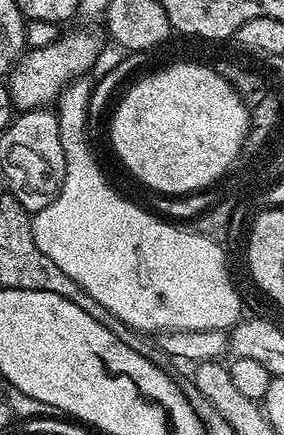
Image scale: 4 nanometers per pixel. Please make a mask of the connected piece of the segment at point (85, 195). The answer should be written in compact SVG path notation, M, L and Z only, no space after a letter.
M84 76L74 78L71 83L63 89L57 99L57 113L59 115L59 131L61 132L61 148L65 148L65 180L59 185L57 196L45 208L34 211L31 219L33 240L37 247L45 255L49 256L53 263L57 264L65 272L65 276L75 280L81 288L93 296L97 303L104 305L116 318L119 318L124 327L131 327L134 331L148 332L170 332L172 330L227 330L240 321L235 315L236 301L235 294L232 294L231 286L227 285L227 279L232 277L232 271L227 268L227 258L223 255L224 247L220 243L209 240L203 234L194 229L182 230L182 225L171 220L164 220L156 216L150 209L142 208L135 202L130 202L127 198L122 198L113 187L107 183L107 178L103 175L103 170L99 167L99 162L95 159L95 154L91 151L91 142L87 139L87 122L89 123L89 100L91 99L92 79Z

